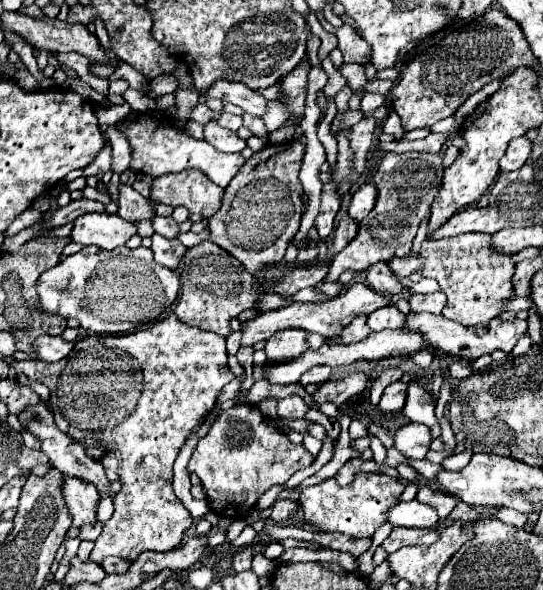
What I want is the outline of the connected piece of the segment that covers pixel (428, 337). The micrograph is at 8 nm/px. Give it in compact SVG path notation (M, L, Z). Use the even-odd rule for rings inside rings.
M409 313L405 315L405 325L403 329L413 329L423 333L425 341L433 343L435 347L439 347L441 353L447 355L455 355L455 357L463 357L463 359L477 359L493 349L501 349L505 353L509 353L515 345L515 341L527 331L527 321L499 321L499 319L491 319L487 323L487 327L465 327L461 323L449 321L443 315L431 315L431 313Z

